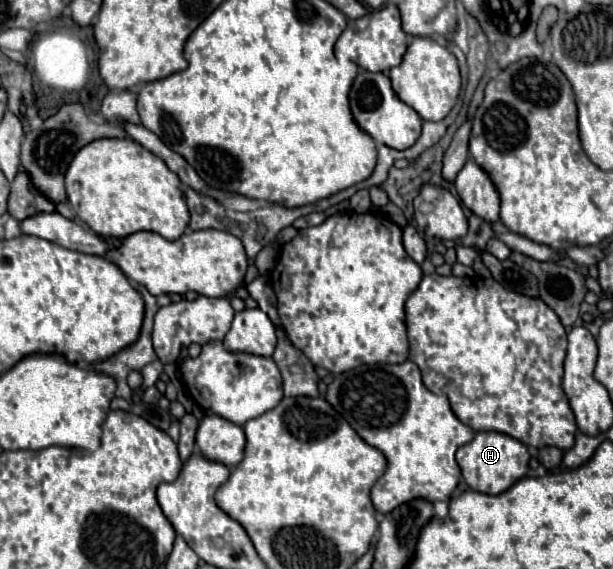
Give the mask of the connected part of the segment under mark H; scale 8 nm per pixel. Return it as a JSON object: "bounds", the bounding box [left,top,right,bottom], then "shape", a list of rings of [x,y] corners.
{"bounds":[456,432,530,494],"shape":[[[478,432],[472,442],[460,446],[456,452],[456,462],[462,470],[466,484],[472,490],[484,494],[500,494],[506,488],[510,488],[514,482],[524,478],[528,470],[528,460],[530,460],[528,448],[522,442],[514,440],[512,436],[496,432]]]}

